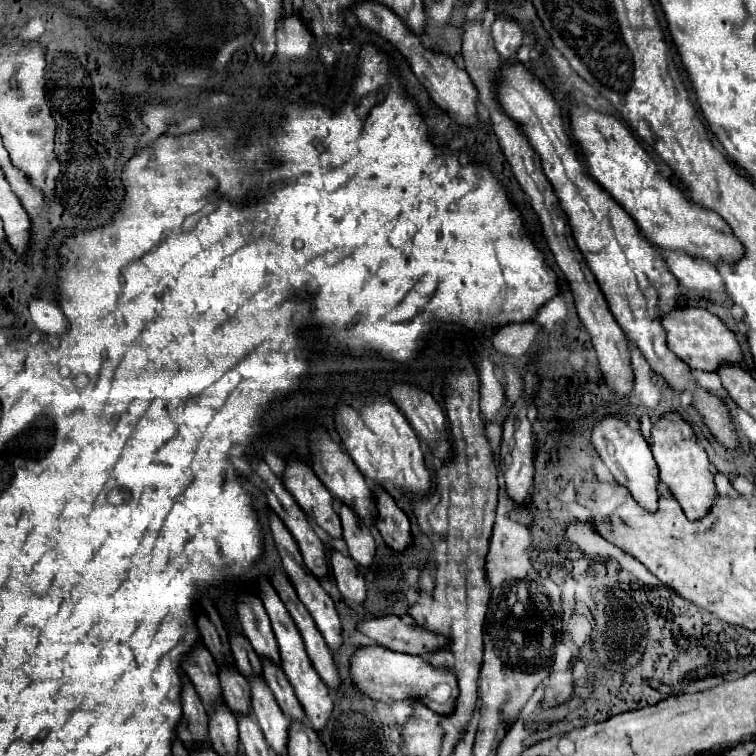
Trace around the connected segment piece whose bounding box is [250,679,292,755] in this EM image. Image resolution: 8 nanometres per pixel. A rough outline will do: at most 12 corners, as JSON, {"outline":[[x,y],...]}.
{"outline":[[252,679],[252,713],[274,753],[286,755],[292,721],[268,685]]}

